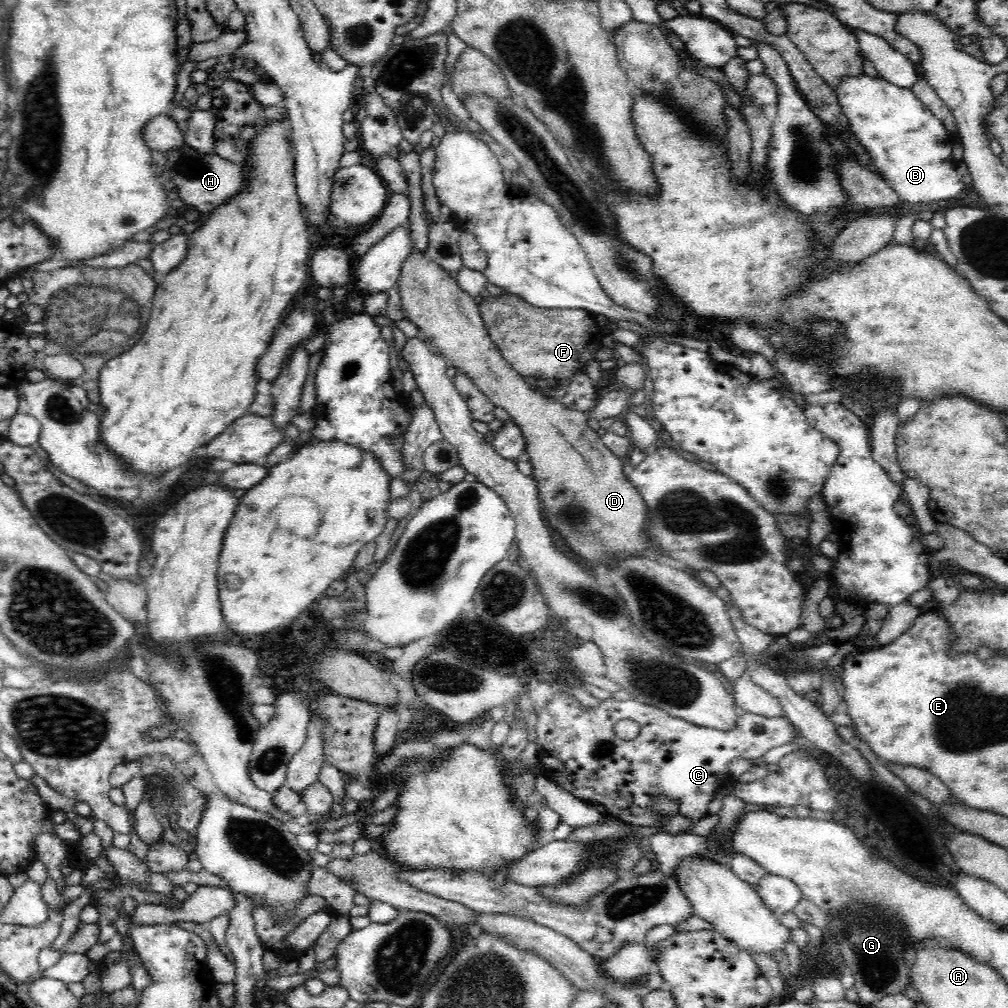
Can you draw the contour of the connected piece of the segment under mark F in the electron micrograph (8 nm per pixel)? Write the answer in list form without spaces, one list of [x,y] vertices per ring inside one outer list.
[[[507,293],[499,297],[489,296],[479,304],[479,309],[491,339],[512,368],[522,376],[546,386],[548,378],[557,378],[563,382],[559,387],[551,386],[553,391],[565,389],[574,372],[586,373],[586,367],[591,361],[597,360],[597,352],[602,348],[604,333],[594,314],[580,308],[540,308]]]

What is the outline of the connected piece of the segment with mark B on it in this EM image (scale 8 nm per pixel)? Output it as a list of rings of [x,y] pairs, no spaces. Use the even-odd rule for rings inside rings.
[[[842,76],[836,88],[836,96],[844,115],[848,117],[852,132],[872,157],[877,173],[898,193],[902,202],[922,205],[942,202],[956,198],[964,190],[965,184],[956,172],[958,161],[952,156],[955,139],[950,138],[942,120],[916,98],[911,88],[900,88],[880,76]]]

